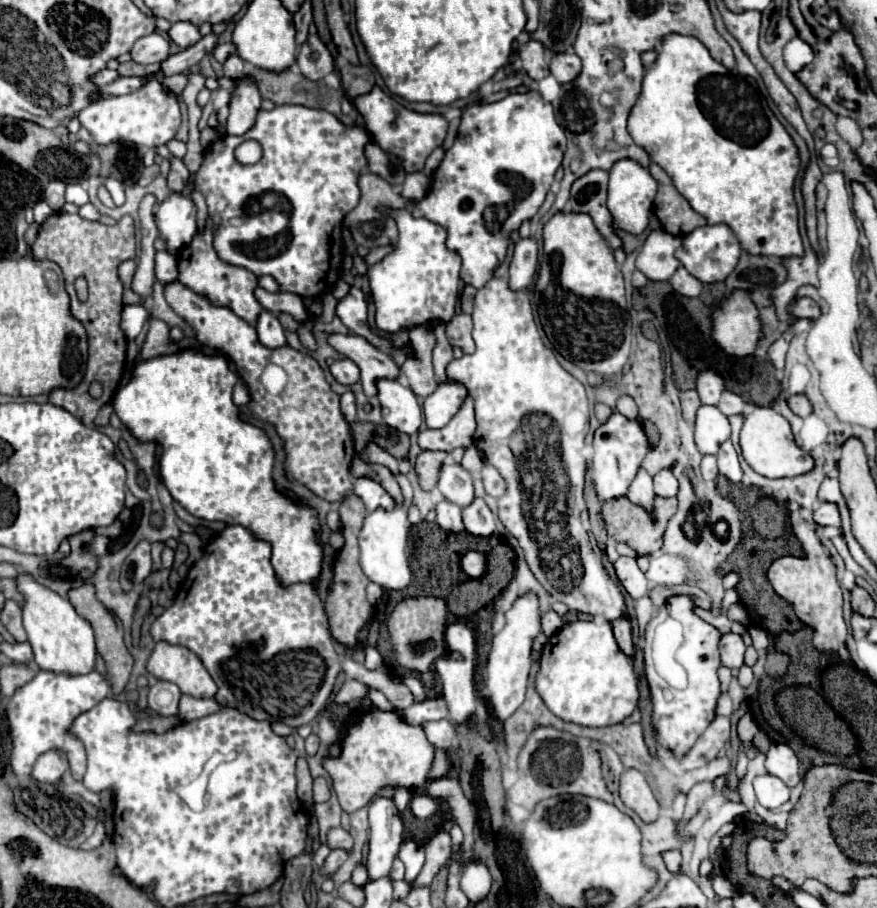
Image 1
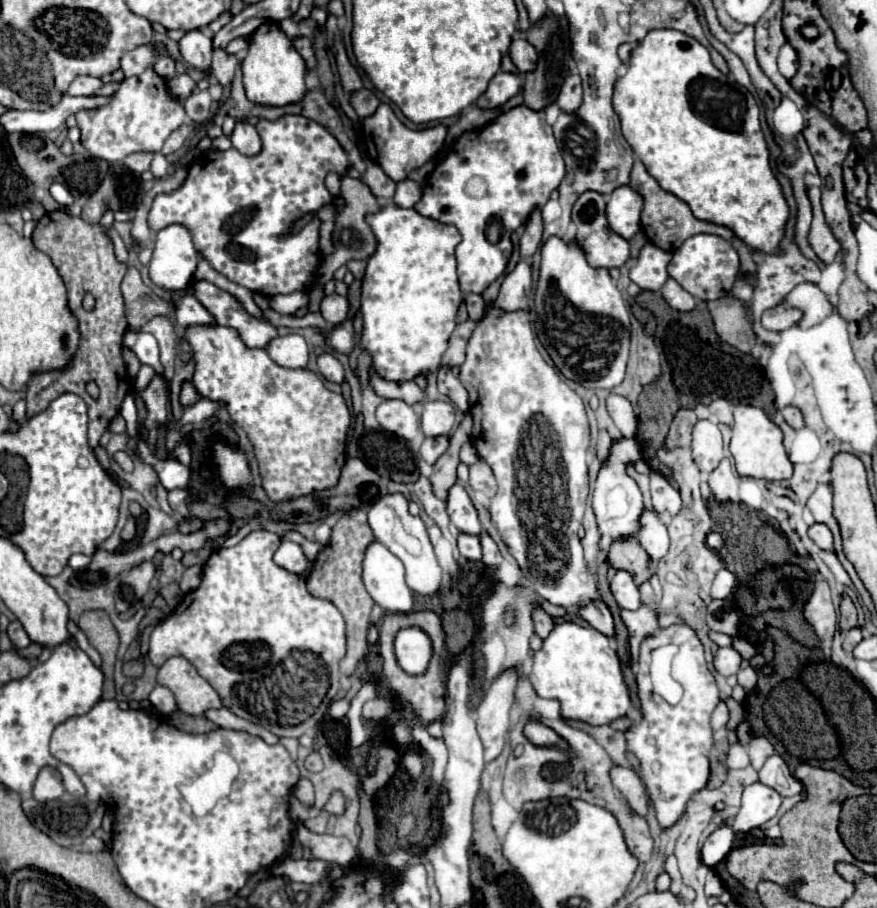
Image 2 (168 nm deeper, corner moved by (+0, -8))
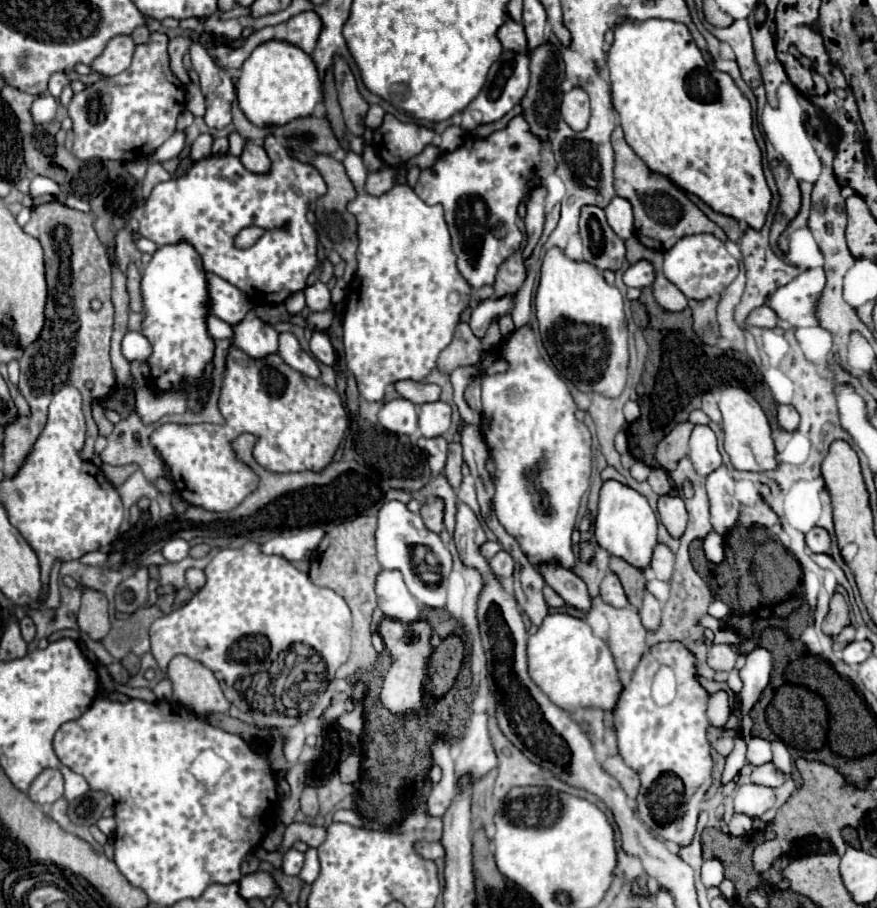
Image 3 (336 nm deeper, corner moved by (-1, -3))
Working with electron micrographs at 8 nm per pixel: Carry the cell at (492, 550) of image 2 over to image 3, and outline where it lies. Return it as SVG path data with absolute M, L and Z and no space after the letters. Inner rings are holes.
M499 551L491 561L489 561L493 573L499 577L499 579L511 579L513 575L513 559L507 551Z

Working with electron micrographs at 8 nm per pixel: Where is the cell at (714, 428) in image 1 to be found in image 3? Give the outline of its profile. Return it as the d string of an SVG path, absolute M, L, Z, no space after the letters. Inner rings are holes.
M697 425L693 429L691 439L689 439L689 459L699 475L709 475L721 465L717 437L709 427Z

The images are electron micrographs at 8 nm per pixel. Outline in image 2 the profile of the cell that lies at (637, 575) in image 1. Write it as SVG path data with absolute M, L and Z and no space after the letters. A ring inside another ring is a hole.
M618 570L610 582L610 588L612 588L612 594L614 594L620 608L638 610L642 606L638 586L634 586L634 578L630 578L630 572Z

